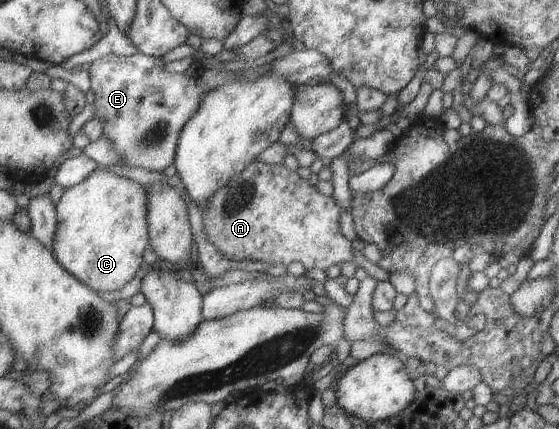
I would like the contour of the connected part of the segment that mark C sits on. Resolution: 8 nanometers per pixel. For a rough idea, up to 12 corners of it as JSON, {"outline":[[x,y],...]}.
{"outline":[[97,166],[55,204],[53,255],[118,292],[149,244],[143,185]]}

